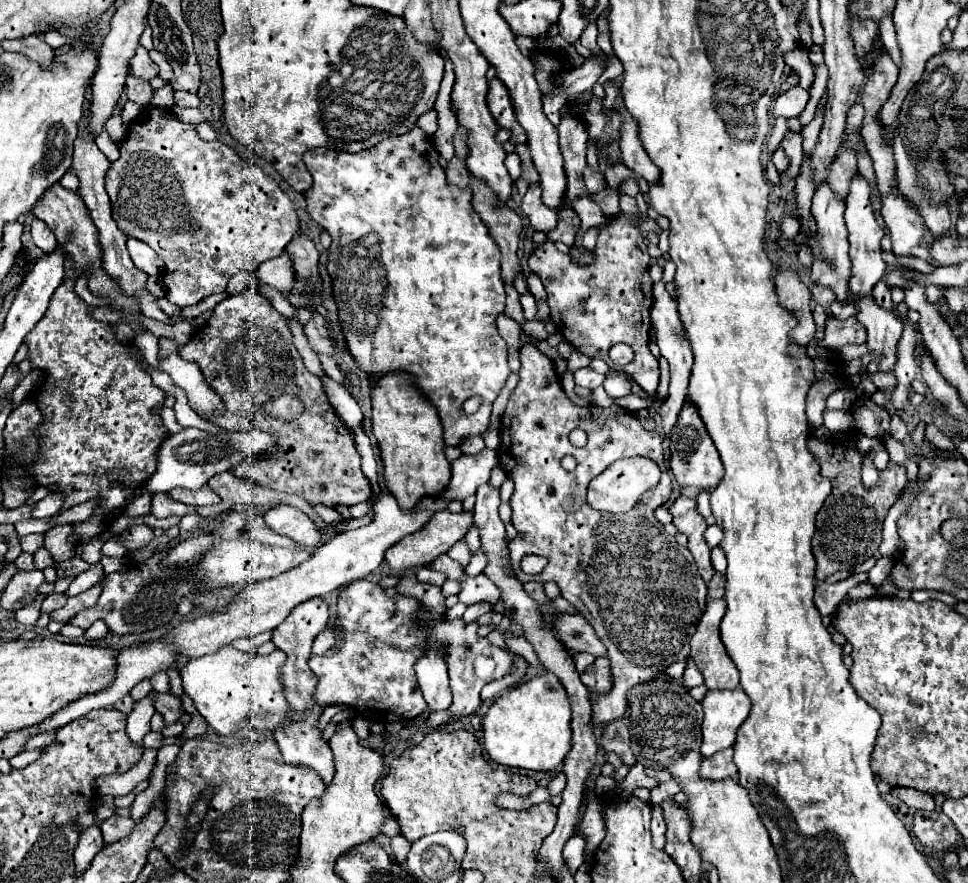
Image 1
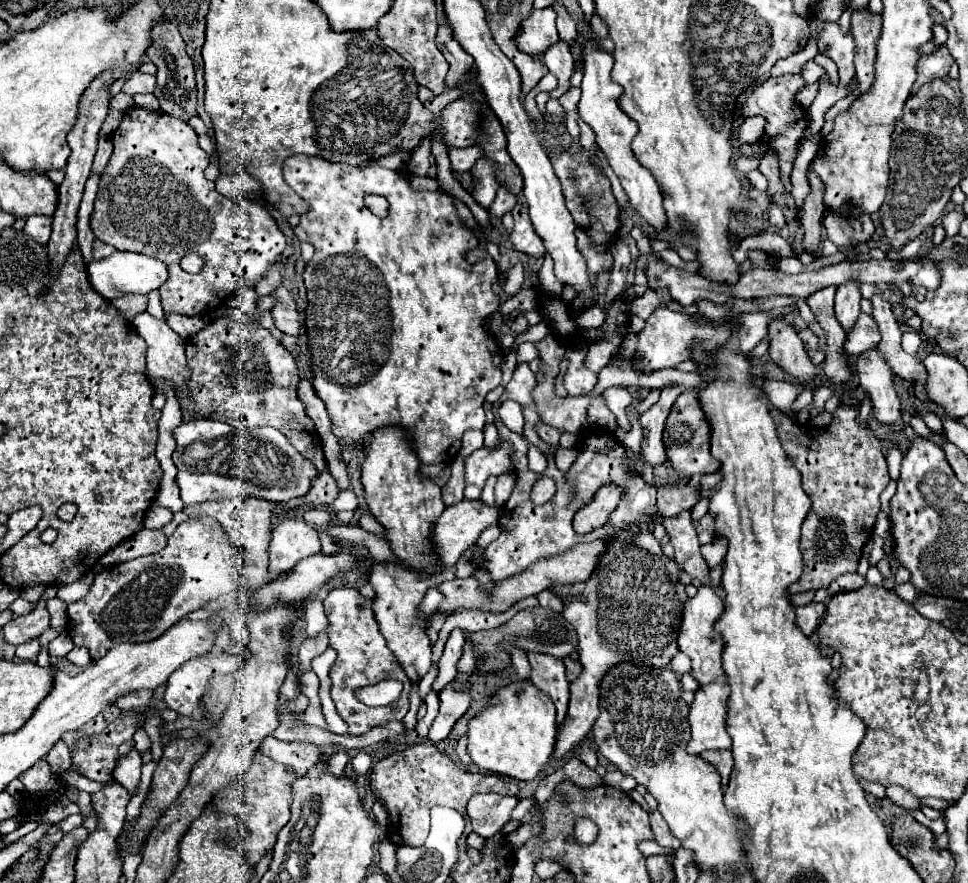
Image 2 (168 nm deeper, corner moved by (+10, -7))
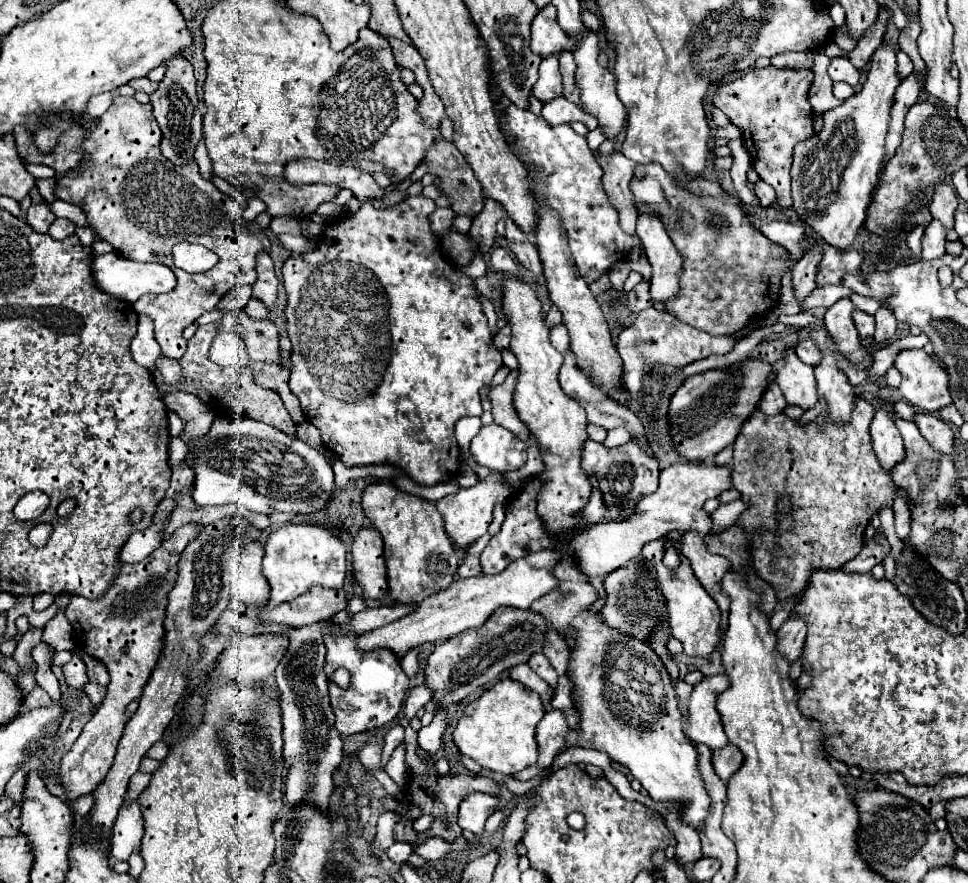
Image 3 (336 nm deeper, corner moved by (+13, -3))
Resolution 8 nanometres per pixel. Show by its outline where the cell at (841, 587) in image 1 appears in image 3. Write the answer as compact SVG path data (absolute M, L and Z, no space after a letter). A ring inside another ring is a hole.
M791 614L789 620L783 622L777 636L779 636L779 650L781 654L785 654L787 660L795 662L803 654L805 634L807 634L807 622L801 616Z

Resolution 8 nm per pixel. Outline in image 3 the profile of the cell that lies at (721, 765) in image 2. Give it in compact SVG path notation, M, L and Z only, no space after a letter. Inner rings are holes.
M733 744L713 750L713 768L723 782L729 780L729 776L741 766L741 762L743 762L743 754Z

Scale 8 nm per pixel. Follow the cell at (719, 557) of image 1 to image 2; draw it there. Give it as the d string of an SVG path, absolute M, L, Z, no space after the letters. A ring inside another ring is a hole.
M718 536L718 540L712 540L712 542L708 542L708 544L702 546L702 556L710 564L710 568L714 568L726 556L726 550L728 550L726 538Z

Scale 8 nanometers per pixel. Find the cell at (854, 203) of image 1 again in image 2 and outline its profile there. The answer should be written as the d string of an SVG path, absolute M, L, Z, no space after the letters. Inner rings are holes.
M846 282L842 284L842 288L836 290L836 304L834 304L834 312L836 318L840 322L840 326L844 328L844 332L850 332L850 328L854 326L854 320L860 316L860 290L858 290L858 282Z

